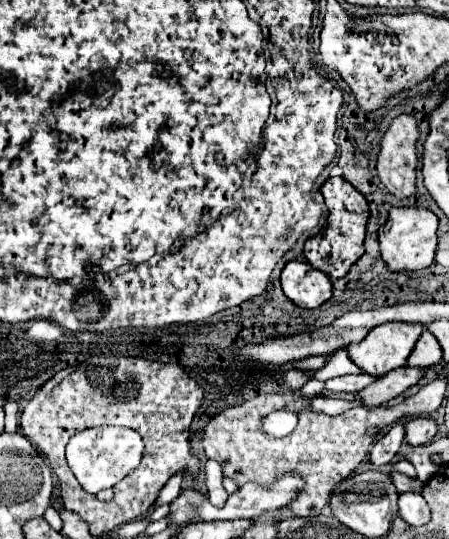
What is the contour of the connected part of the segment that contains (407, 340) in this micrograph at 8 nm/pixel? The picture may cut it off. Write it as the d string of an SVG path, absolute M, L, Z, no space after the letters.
M380 325L380 329L372 329L364 341L350 345L346 351L364 373L382 377L388 371L406 365L420 333L420 325Z

